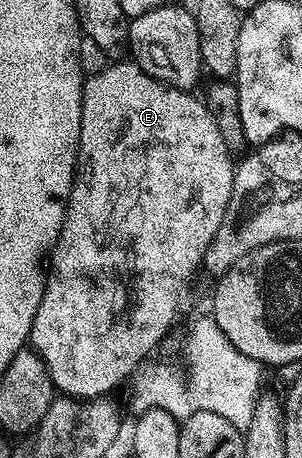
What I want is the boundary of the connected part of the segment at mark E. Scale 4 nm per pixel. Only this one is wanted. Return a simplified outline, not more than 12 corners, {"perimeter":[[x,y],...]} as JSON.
{"perimeter":[[81,90],[29,344],[58,393],[150,359],[235,171],[204,99]]}

